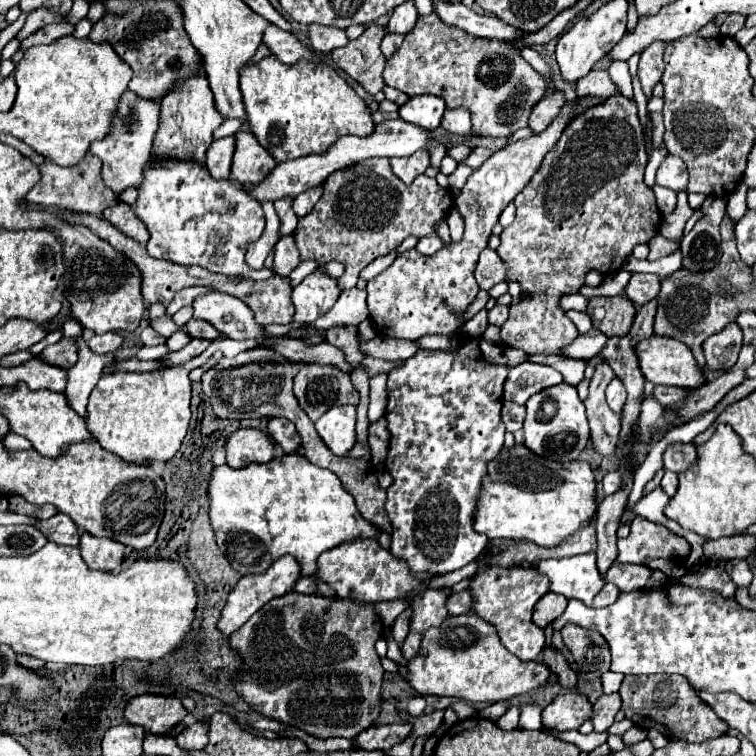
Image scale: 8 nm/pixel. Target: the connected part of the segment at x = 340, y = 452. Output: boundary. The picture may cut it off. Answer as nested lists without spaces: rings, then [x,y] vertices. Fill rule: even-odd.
[[[335,406],[315,422],[317,434],[335,456],[345,456],[355,444],[355,406]]]

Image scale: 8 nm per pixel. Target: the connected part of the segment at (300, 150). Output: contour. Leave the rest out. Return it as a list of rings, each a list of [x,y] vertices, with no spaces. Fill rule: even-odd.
[[[267,56],[255,64],[245,64],[241,68],[241,94],[251,132],[277,162],[295,160],[307,154],[323,154],[343,134],[371,134],[375,130],[365,100],[325,62],[299,60],[299,64],[283,64],[275,56]]]

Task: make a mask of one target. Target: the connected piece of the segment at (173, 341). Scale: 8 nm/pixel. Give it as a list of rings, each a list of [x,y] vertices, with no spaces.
[[[175,332],[173,336],[169,336],[167,338],[167,342],[165,342],[165,346],[169,348],[169,350],[181,350],[183,346],[187,346],[191,342],[191,338],[185,334],[185,332]]]

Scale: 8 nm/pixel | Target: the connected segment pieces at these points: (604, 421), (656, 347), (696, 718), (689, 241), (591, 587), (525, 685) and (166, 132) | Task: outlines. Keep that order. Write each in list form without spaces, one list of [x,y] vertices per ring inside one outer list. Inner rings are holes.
[[[603,362],[597,366],[595,376],[591,378],[589,396],[585,402],[587,420],[591,426],[591,444],[601,456],[613,456],[619,442],[621,416],[611,412],[605,402],[605,388],[615,378],[615,372]]]
[[[651,336],[649,340],[641,340],[637,346],[637,358],[643,376],[653,384],[687,390],[697,390],[705,384],[705,376],[691,350],[675,338]]]
[[[647,674],[647,676],[625,676],[621,684],[621,712],[627,720],[631,720],[637,728],[651,730],[655,728],[669,740],[685,740],[685,742],[705,742],[709,738],[723,736],[727,732],[727,722],[719,720],[715,712],[707,704],[697,698],[695,688],[683,678],[675,674]]]
[[[707,198],[701,206],[703,218],[693,226],[693,230],[683,236],[683,268],[689,272],[707,272],[719,264],[719,224],[725,216],[727,198]]]
[[[595,552],[561,560],[541,560],[539,572],[551,580],[551,592],[563,594],[567,600],[575,598],[585,606],[593,606],[593,598],[605,586],[595,566]]]
[[[473,614],[449,616],[439,628],[429,628],[423,634],[419,656],[407,662],[407,682],[421,696],[433,694],[485,704],[509,700],[547,682],[551,672],[545,664],[523,662],[499,642],[495,628],[485,620],[479,620]]]
[[[199,68],[199,72],[195,72],[195,78],[175,82],[171,86],[171,90],[163,96],[159,130],[157,130],[157,136],[153,142],[153,152],[157,156],[173,156],[179,160],[193,160],[193,162],[203,164],[205,150],[213,142],[211,134],[221,122],[223,122],[223,118],[215,108],[213,92],[209,88],[205,70]]]

